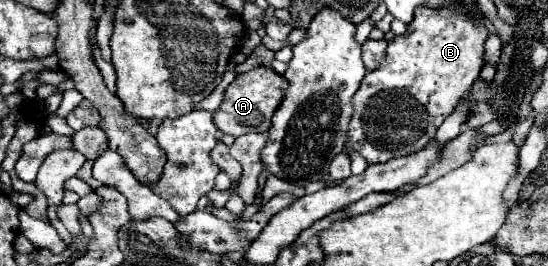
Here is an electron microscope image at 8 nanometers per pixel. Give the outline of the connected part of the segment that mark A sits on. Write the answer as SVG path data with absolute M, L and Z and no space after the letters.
M265 65L253 67L247 73L239 73L235 81L225 89L219 111L213 113L215 127L233 137L241 137L247 133L265 133L271 127L271 117L281 103L285 85L287 85L285 77L277 75L271 67L265 67Z

